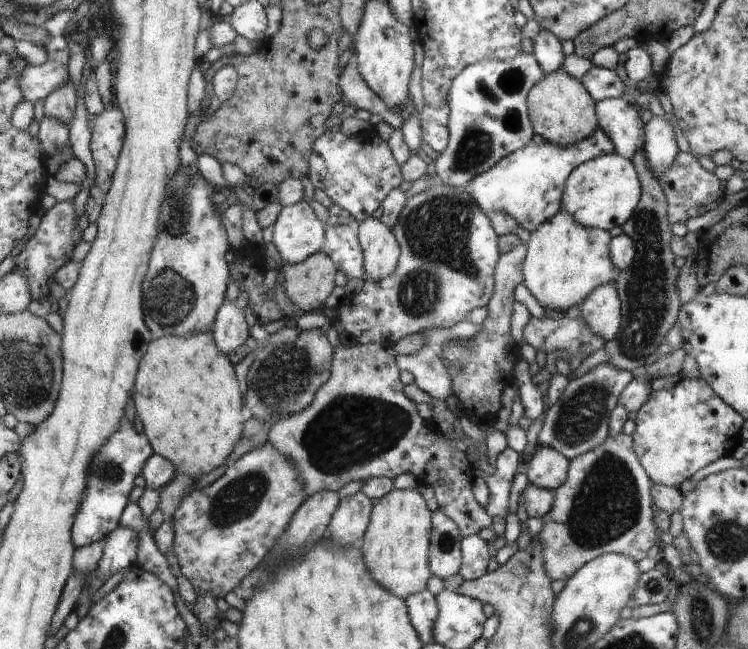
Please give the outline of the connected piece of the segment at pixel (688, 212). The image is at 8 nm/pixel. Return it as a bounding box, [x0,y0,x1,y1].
[659,151,724,225]

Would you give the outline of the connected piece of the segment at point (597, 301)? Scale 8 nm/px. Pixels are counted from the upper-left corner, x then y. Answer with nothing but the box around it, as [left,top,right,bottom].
[579,284,623,343]

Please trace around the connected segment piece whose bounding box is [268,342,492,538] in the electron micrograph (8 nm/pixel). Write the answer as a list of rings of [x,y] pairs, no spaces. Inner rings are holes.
[[[354,342],[350,346],[336,346],[331,380],[316,393],[312,406],[275,422],[268,434],[268,442],[282,456],[292,460],[298,478],[304,486],[305,499],[324,490],[337,492],[342,486],[356,480],[364,482],[372,477],[397,478],[409,473],[419,478],[421,472],[424,476],[419,483],[432,486],[439,508],[447,513],[448,518],[455,521],[464,538],[474,536],[474,532],[482,528],[489,528],[492,517],[474,500],[470,490],[474,470],[466,458],[466,453],[456,450],[454,444],[450,444],[436,430],[422,426],[422,418],[416,412],[416,404],[402,390],[398,366],[394,364],[394,358],[386,356],[384,350],[388,348],[378,342]]]

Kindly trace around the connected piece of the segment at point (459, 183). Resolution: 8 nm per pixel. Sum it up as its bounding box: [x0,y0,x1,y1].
[434,54,546,189]

